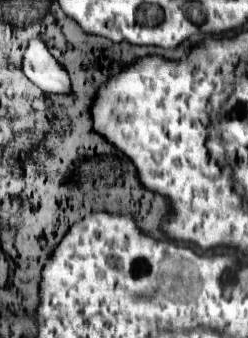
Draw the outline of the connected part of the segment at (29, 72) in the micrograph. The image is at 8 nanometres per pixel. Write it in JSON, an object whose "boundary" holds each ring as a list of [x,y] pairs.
{"boundary":[[[33,38],[23,56],[25,76],[45,92],[69,94],[71,80],[65,74],[65,68],[51,56],[41,38]]]}

